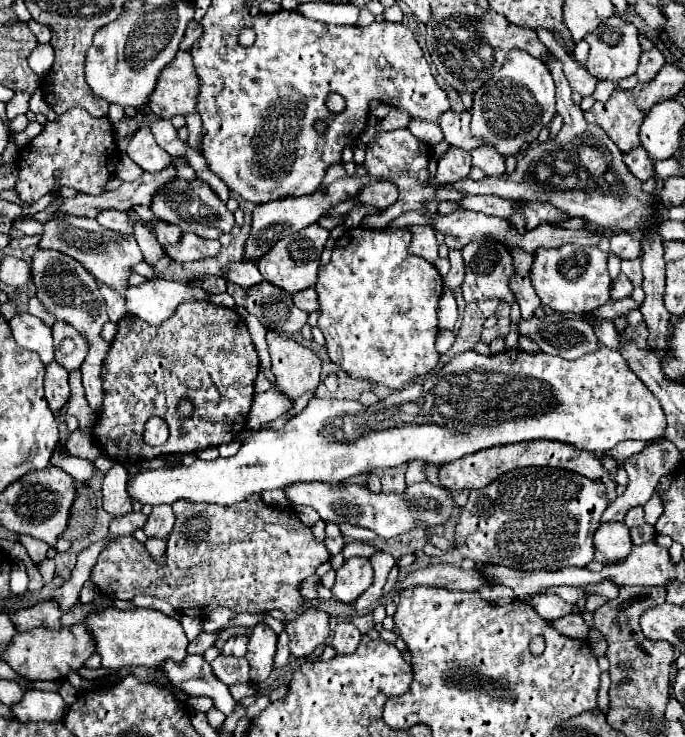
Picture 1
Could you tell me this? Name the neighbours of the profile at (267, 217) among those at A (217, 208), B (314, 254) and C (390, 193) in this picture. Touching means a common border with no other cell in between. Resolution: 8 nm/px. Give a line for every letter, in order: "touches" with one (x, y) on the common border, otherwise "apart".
A: apart
B: touches (284, 237)
C: touches (364, 186)

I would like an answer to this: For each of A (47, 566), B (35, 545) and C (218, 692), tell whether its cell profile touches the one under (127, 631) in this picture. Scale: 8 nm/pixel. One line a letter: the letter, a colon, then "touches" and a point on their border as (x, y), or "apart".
A: apart
B: apart
C: touches (173, 661)

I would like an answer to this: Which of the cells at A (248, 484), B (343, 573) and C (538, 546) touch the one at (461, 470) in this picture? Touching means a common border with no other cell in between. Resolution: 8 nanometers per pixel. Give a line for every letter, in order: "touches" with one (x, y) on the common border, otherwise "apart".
A: touches (557, 442)
B: apart
C: touches (538, 466)

